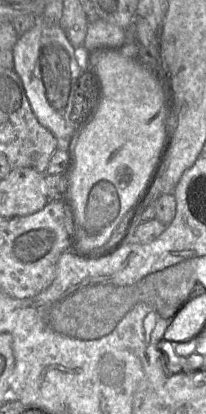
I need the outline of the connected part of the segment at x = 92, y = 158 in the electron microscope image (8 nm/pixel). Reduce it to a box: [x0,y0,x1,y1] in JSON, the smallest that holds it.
[65,40,164,256]

